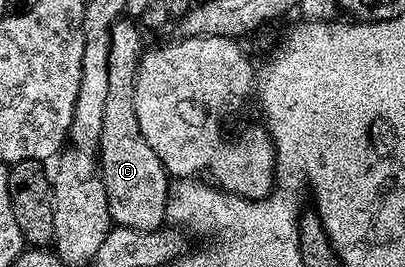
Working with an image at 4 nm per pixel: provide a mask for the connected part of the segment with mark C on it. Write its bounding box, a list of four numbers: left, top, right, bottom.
[97,17,169,231]

